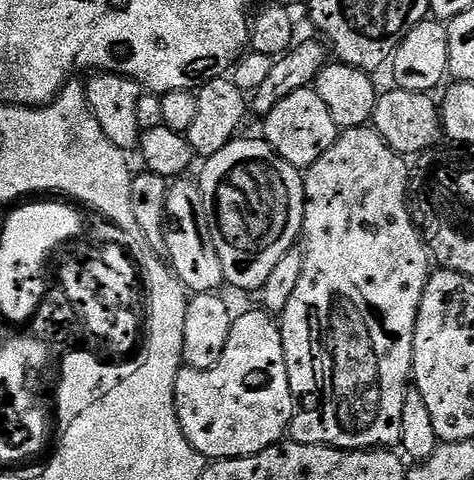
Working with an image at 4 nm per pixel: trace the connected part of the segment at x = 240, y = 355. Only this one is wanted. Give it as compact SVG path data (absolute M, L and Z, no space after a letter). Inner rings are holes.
M266 310L234 317L221 358L206 372L182 367L175 379L175 409L185 438L208 461L236 460L273 447L288 435L295 399L285 366L283 329Z

